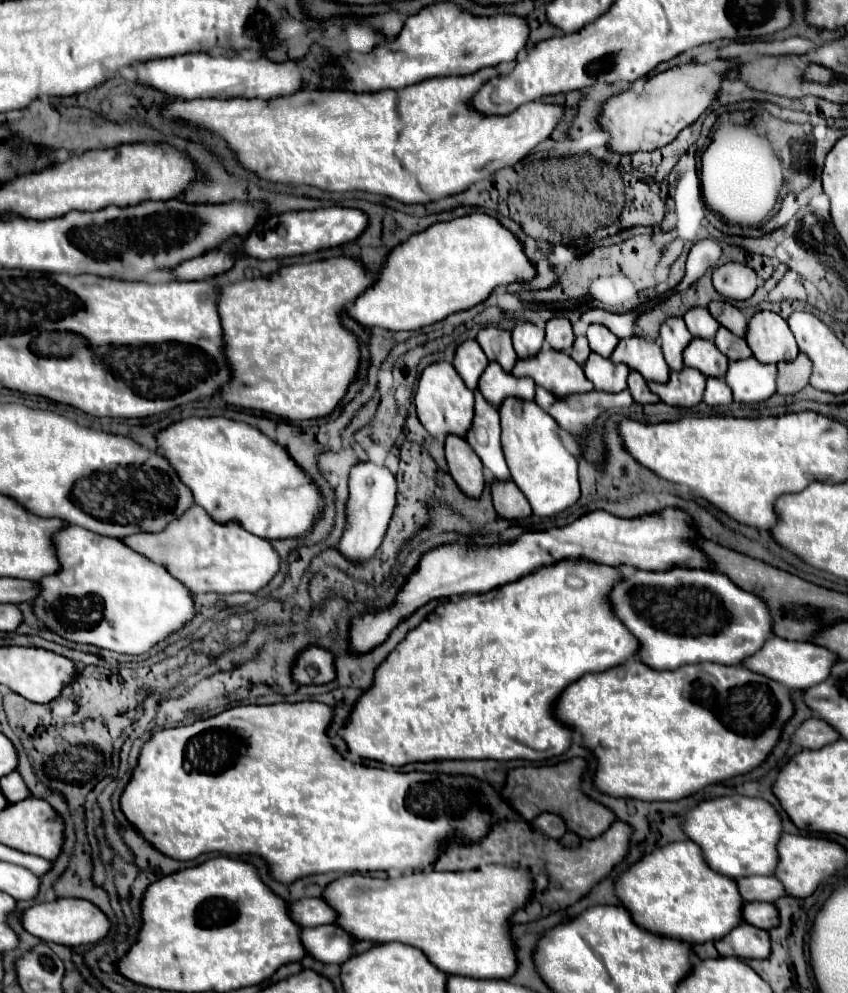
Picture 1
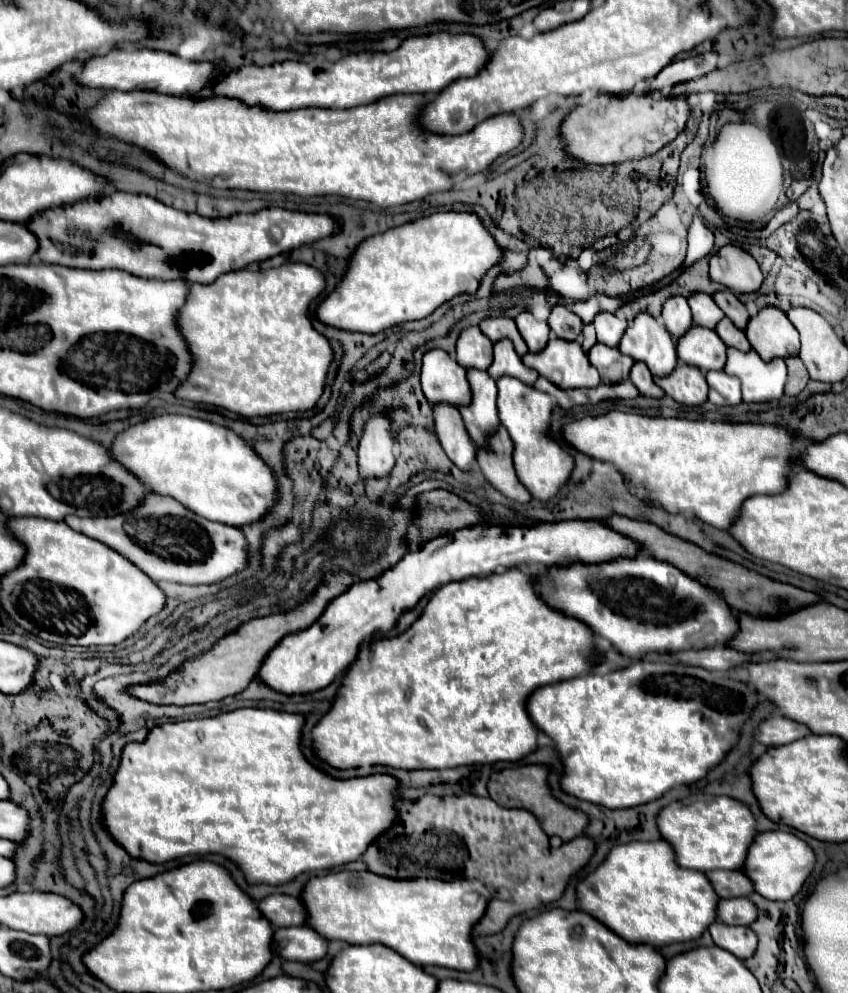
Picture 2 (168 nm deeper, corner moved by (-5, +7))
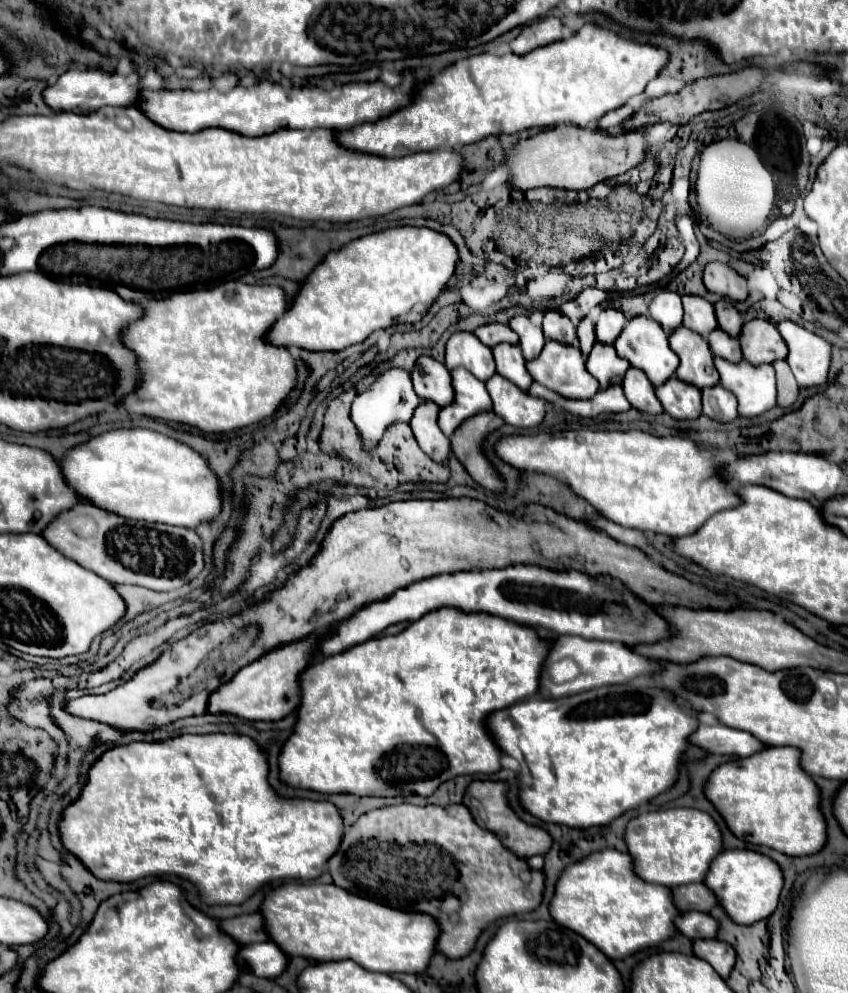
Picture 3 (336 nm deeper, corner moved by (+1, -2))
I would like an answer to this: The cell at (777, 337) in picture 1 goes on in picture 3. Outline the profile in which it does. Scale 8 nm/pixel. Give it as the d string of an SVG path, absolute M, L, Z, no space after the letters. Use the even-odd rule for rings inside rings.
M752 319L744 323L740 333L742 355L752 365L774 363L786 357L786 343L776 325L766 319Z

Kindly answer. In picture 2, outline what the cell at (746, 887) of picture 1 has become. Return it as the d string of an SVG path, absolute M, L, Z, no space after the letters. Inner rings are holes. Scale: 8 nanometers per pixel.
M722 870L722 872L708 872L712 878L716 892L720 898L736 898L736 896L748 896L754 892L752 880L740 872L740 870Z

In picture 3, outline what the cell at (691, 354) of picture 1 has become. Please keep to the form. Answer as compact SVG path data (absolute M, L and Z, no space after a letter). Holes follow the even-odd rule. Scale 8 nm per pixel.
M680 325L672 331L668 341L670 341L672 351L678 353L680 357L680 365L676 371L678 379L698 389L718 385L720 375L712 363L712 351L702 335Z

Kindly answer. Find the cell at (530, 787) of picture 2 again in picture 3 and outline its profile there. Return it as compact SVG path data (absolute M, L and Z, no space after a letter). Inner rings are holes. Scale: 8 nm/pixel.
M472 781L468 787L466 787L466 793L464 793L464 799L462 799L462 805L466 805L474 817L474 821L484 827L486 831L494 833L502 845L514 853L516 857L520 859L528 859L532 855L544 855L548 853L550 845L552 845L552 839L550 835L540 829L540 827L532 827L532 825L526 825L522 823L516 813L508 807L506 803L506 785L500 783L500 781Z

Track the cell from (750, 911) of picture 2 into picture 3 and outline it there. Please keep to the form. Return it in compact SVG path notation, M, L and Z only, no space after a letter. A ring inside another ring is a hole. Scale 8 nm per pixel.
M688 911L674 919L674 927L680 935L688 939L710 939L716 937L716 921L708 913Z

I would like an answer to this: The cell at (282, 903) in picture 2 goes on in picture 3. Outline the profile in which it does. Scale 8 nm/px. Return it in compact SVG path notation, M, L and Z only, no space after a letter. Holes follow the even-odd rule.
M260 913L222 919L222 923L218 923L218 927L220 927L222 933L226 933L238 945L268 941L268 933L264 931L264 919L262 919Z

